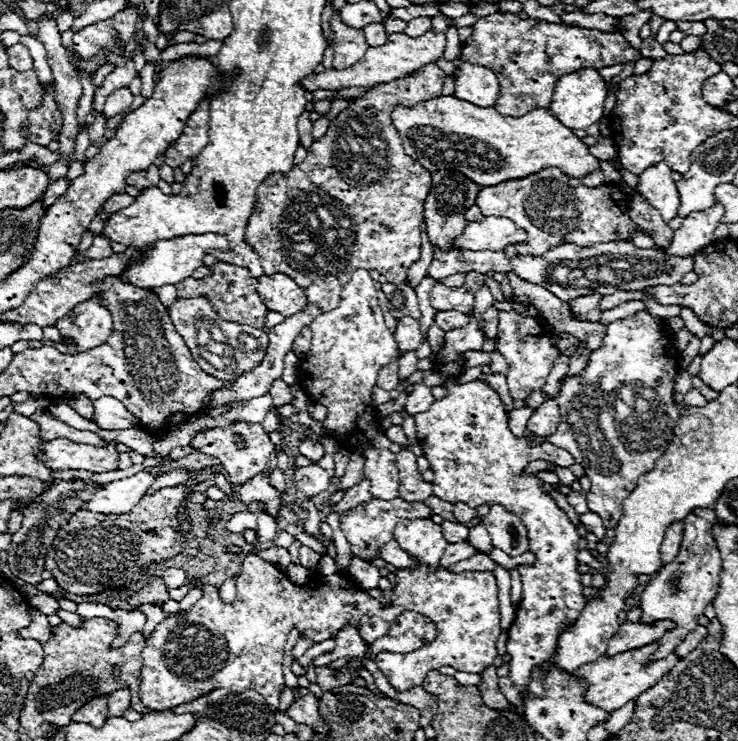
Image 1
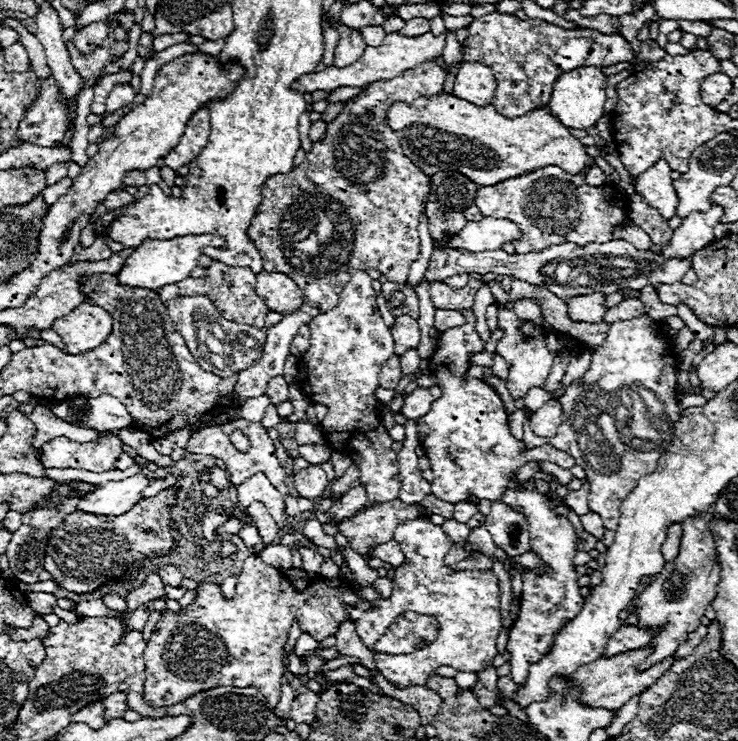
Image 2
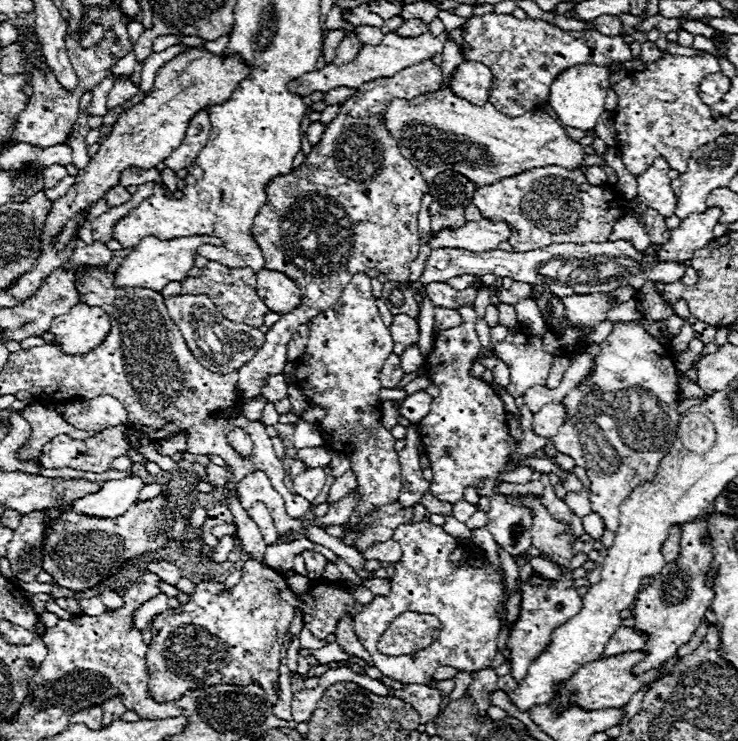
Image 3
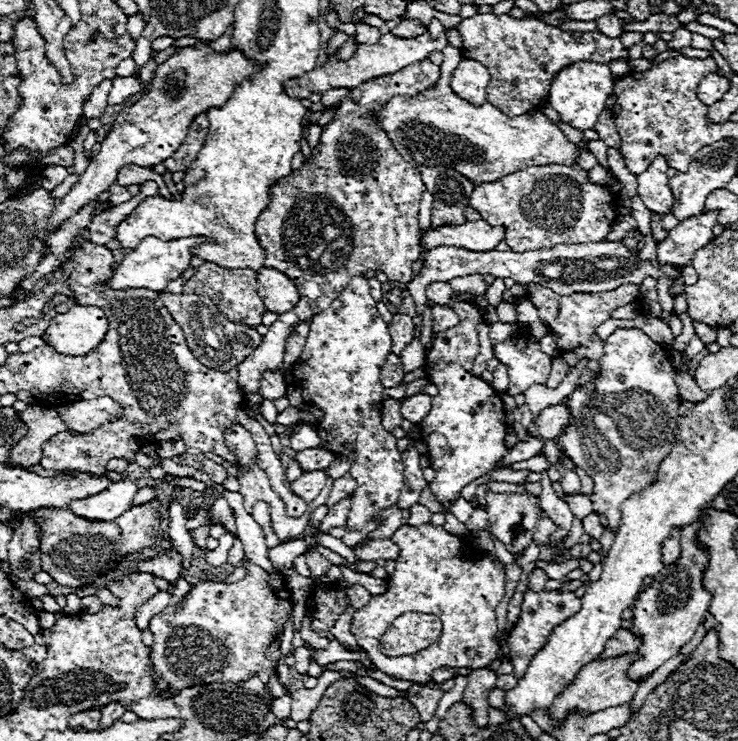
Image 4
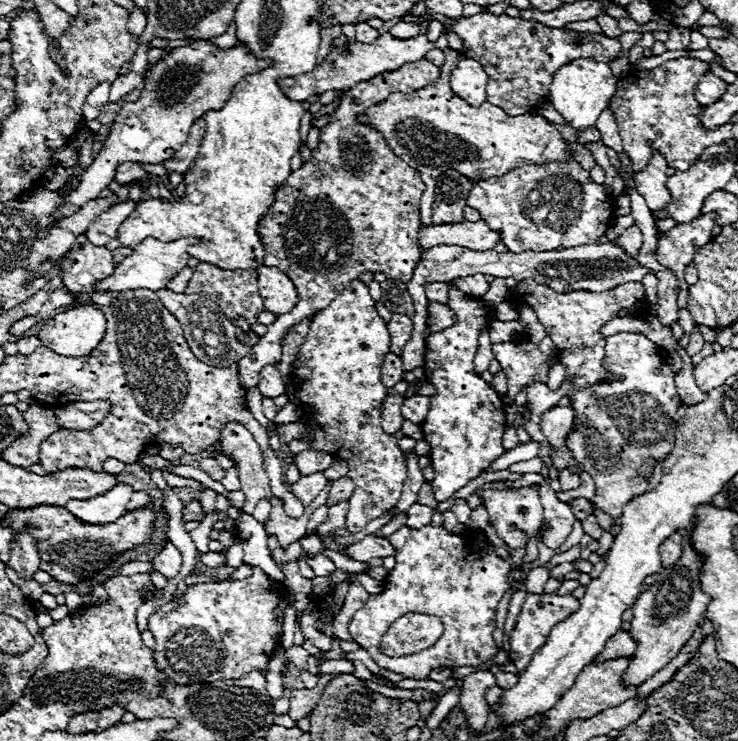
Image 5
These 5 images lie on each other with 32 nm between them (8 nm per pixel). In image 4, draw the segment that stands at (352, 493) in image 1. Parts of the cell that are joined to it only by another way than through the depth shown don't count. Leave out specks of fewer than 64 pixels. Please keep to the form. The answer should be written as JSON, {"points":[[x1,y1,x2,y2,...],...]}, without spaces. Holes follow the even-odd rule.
{"points":[[350,498,348,500,340,500,338,504,334,504,334,506,330,506,330,510,328,510,328,516,320,522,320,526,318,526,318,530,322,532,322,534,328,534,332,528,336,528,336,526,346,526,346,518,348,518,348,512,350,512]]}

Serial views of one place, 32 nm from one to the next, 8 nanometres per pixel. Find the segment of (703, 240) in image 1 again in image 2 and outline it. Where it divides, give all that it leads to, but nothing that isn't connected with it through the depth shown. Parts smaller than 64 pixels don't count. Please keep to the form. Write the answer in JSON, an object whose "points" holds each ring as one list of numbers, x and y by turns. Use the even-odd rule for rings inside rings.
{"points":[[712,206,708,212,692,212,682,220,682,226,672,232,672,238,666,246,660,248,662,258,688,260,692,254,714,240,714,226,722,218,722,208]]}

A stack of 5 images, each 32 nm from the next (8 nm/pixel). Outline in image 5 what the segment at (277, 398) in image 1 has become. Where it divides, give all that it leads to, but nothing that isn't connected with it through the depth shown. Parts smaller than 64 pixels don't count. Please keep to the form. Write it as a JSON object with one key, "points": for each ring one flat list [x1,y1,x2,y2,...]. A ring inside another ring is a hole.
{"points":[[266,366,266,368,260,370,258,390,262,392,262,396,268,396,268,398,274,398,278,394,284,394,282,374,276,370,276,366]]}

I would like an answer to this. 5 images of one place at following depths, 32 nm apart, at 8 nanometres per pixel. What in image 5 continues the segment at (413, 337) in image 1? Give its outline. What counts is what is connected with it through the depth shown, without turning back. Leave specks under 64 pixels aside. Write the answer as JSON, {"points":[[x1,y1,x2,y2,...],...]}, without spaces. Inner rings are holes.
{"points":[[392,314,392,320,388,322,388,332,392,336,392,352,400,356,412,336,412,318,404,314]]}

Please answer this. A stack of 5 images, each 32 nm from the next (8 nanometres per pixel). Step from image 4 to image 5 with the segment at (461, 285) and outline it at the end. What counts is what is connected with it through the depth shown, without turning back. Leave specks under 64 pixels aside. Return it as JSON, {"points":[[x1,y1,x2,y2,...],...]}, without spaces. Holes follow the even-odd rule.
{"points":[[472,274,472,276,466,276,466,278,458,278,458,280,454,280,454,284,462,292,468,292,472,296,484,296,488,286,490,286,484,274]]}

